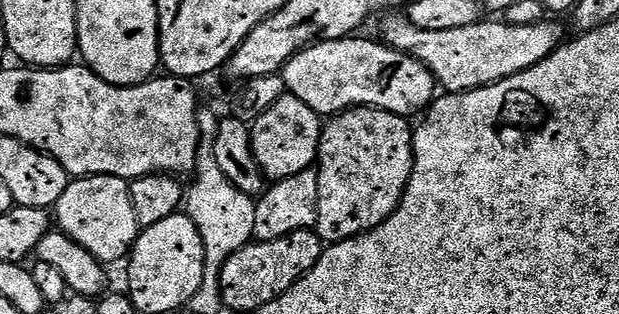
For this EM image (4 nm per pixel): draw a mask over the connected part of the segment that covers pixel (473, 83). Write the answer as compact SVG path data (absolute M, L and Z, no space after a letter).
M387 16L382 19L383 27L380 28L378 37L383 45L392 46L402 54L421 60L421 64L431 70L436 83L449 94L464 94L467 90L476 90L509 76L517 76L517 72L525 72L525 68L533 68L549 57L565 38L562 28L555 20L533 24L480 20L465 28L445 28L445 32L421 32L419 28L413 28L411 22L398 22L395 18L398 17Z

